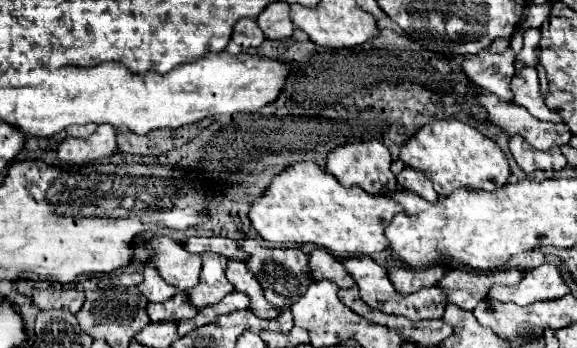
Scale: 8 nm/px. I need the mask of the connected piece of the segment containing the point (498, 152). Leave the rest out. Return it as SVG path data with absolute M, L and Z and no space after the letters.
M456 119L448 121L432 121L424 125L402 149L400 159L406 165L416 167L434 183L438 195L448 197L454 189L482 189L494 191L502 187L510 177L510 165L506 153L488 137L484 137L478 129L460 123Z

